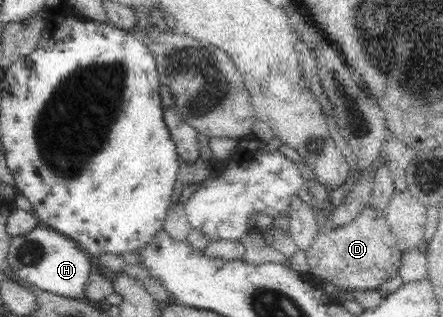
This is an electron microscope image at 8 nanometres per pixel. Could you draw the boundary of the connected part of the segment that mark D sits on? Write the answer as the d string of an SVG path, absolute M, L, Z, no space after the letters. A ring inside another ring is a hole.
M366 206L352 222L342 228L326 228L318 232L306 252L309 272L321 282L329 282L341 290L378 291L384 282L399 276L401 252L390 230L384 212Z

